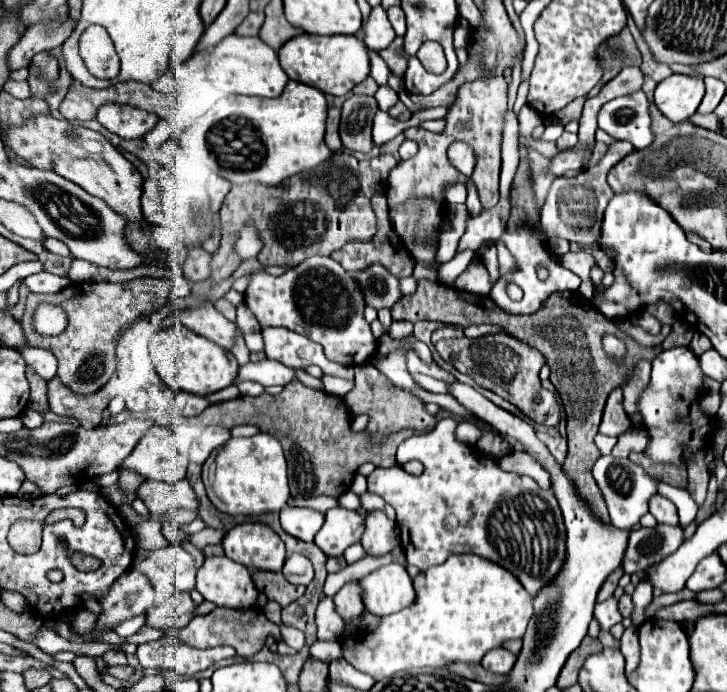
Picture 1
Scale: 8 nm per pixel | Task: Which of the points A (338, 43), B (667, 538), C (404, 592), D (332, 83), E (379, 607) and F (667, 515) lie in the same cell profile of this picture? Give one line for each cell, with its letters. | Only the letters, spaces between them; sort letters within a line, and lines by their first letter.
A D
B
C E
F

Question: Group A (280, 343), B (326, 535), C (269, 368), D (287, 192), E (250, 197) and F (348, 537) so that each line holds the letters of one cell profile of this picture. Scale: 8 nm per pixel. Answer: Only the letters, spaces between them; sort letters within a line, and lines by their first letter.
A
B F
C
D E

